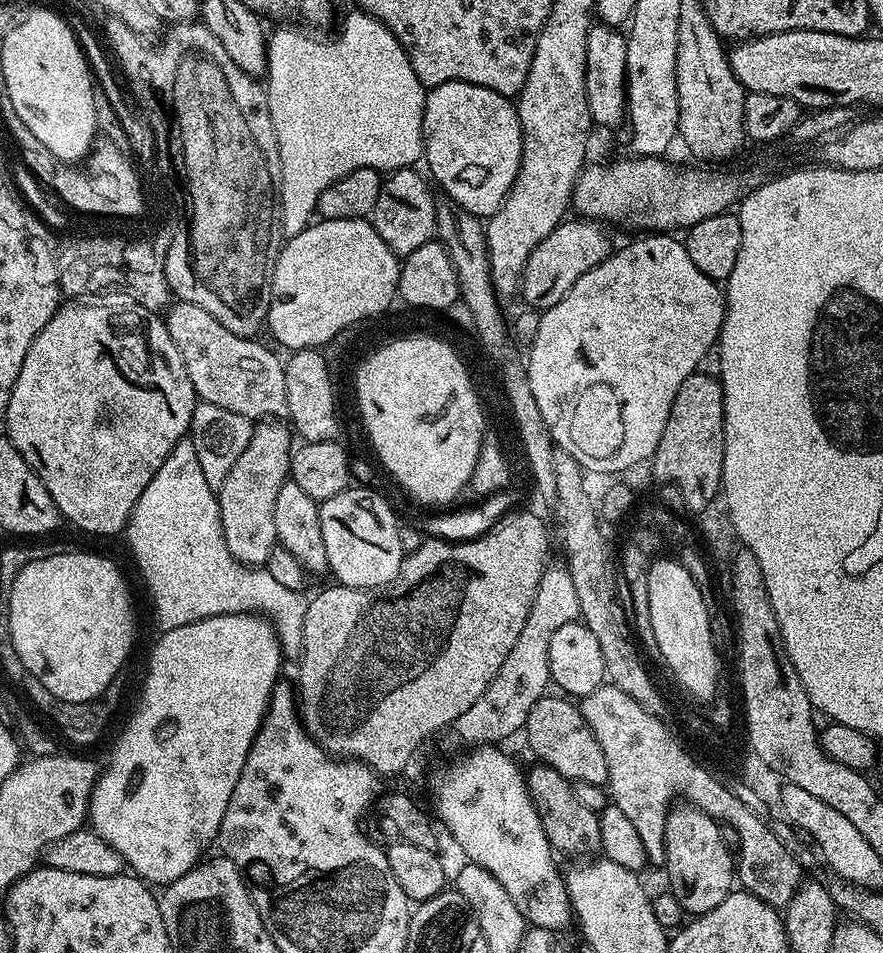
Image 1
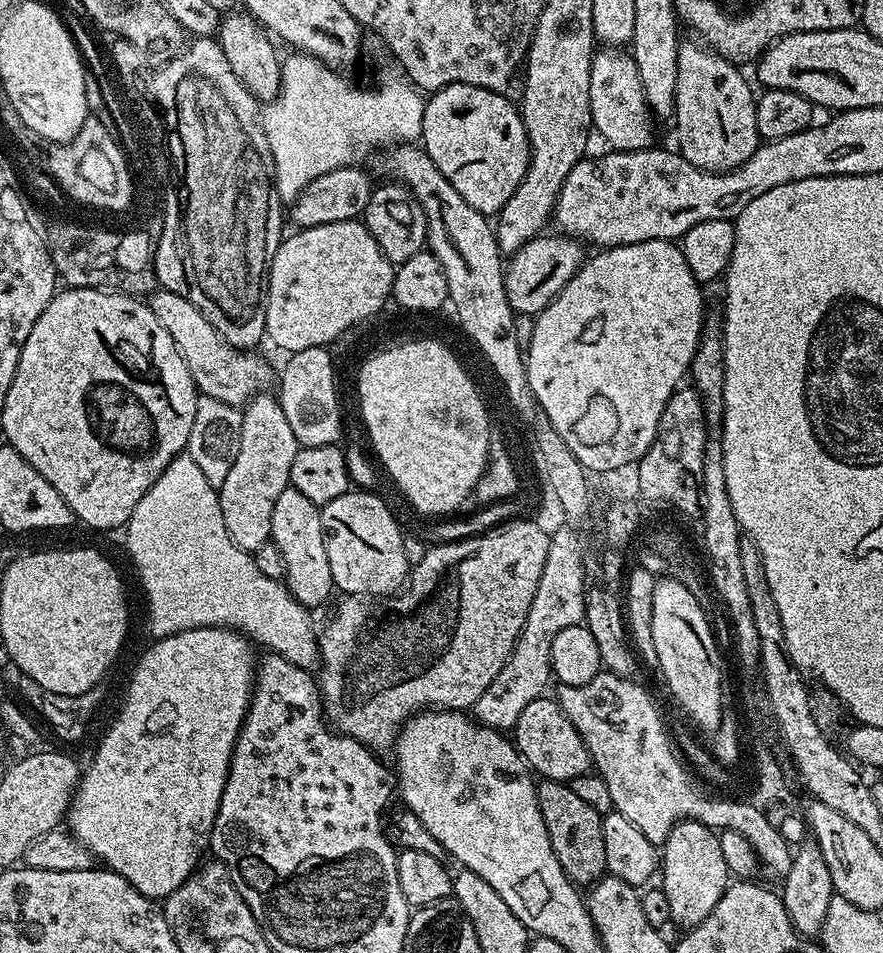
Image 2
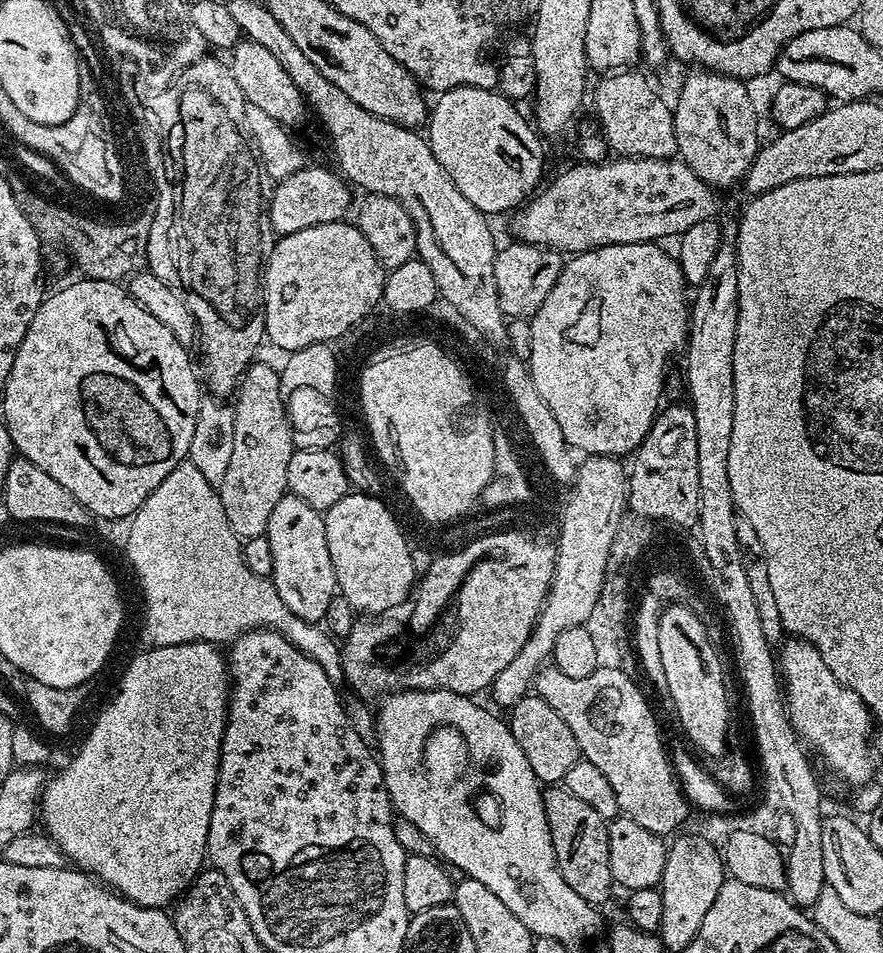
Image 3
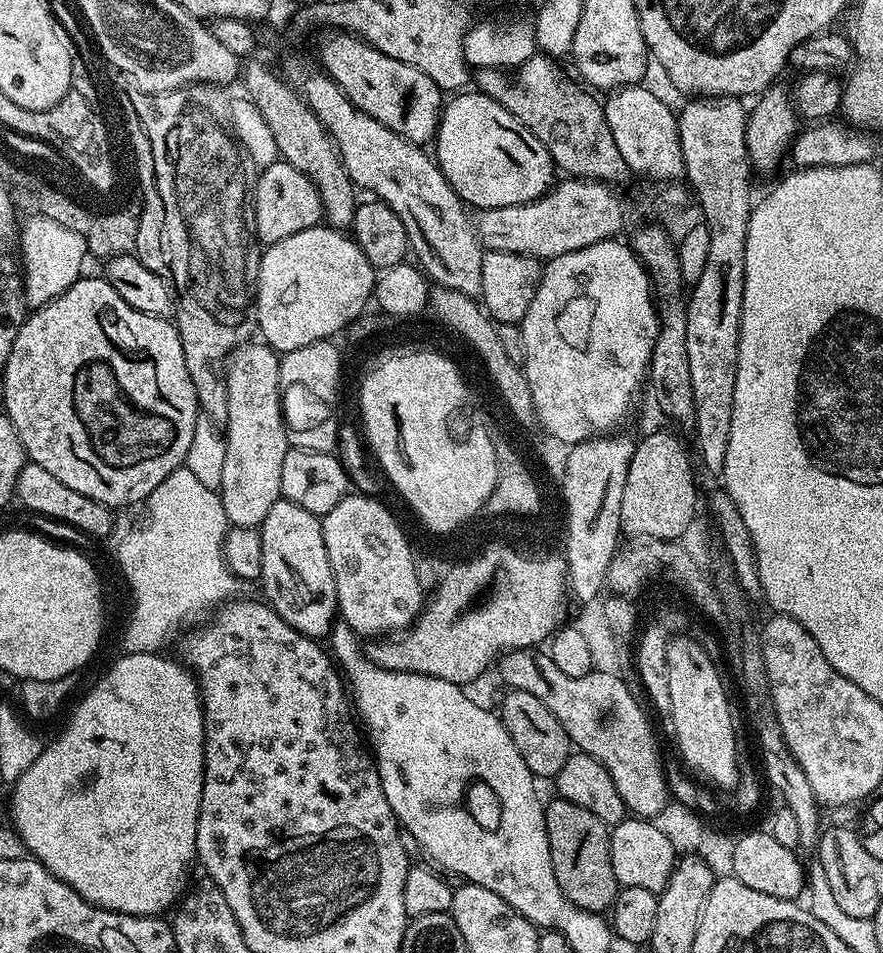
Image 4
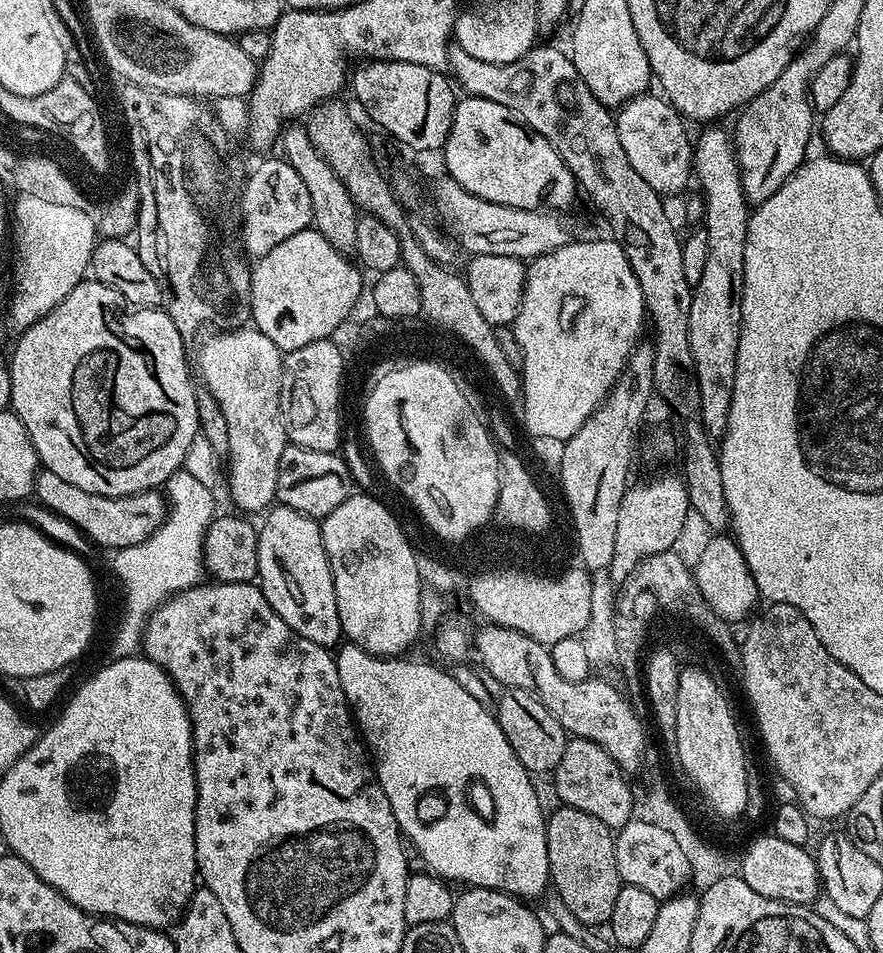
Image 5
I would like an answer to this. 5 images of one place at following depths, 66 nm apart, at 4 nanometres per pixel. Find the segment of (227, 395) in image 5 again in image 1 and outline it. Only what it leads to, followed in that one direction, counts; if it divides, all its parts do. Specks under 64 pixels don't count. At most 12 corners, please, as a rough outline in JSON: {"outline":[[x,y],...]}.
{"outline":[[257,423],[218,491],[239,564],[267,565],[294,436]]}

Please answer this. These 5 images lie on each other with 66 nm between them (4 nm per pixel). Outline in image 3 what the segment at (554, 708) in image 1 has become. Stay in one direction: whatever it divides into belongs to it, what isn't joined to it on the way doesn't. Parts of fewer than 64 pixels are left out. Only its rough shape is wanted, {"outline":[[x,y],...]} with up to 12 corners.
{"outline":[[541,696],[507,713],[541,785],[582,759],[574,733]]}

